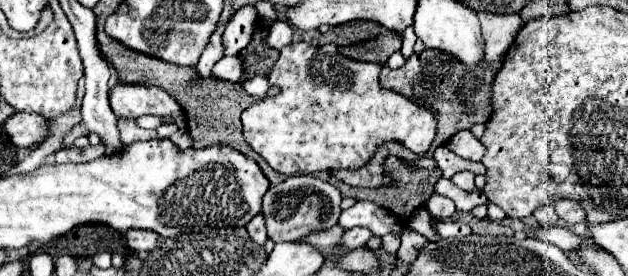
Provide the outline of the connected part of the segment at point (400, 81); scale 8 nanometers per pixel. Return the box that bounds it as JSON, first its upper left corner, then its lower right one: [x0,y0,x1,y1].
[380,48,502,157]

